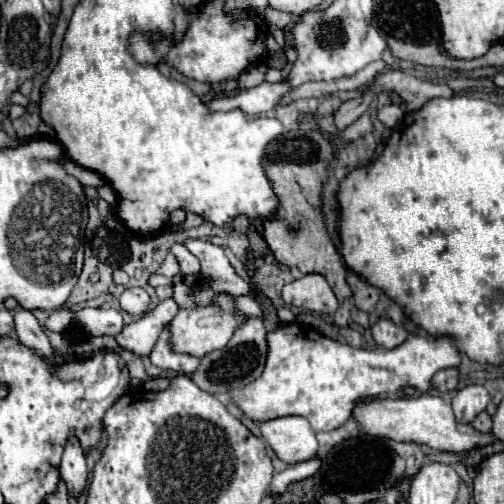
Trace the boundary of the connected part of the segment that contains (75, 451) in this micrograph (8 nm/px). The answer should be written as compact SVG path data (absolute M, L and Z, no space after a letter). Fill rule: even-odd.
M72 438L64 448L60 476L66 482L68 494L78 498L84 492L86 482L88 482L88 468L86 468L86 456L76 438Z

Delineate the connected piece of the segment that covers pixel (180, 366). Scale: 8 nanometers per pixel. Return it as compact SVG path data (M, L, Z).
M164 326L164 330L160 332L160 338L156 340L150 352L150 362L162 370L174 370L178 374L192 374L198 368L200 358L174 352L174 348L170 348L170 328Z

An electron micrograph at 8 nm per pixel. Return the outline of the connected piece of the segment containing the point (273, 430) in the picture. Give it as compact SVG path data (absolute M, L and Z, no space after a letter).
M284 416L260 422L260 432L276 456L286 464L306 462L316 454L316 434L302 416Z

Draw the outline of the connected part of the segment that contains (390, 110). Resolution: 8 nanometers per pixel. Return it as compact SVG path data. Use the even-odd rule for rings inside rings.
M396 104L384 106L384 108L378 110L378 120L380 120L384 126L388 126L388 128L394 128L396 122L398 122L402 116L404 116L404 112L402 112L402 108L396 106Z

